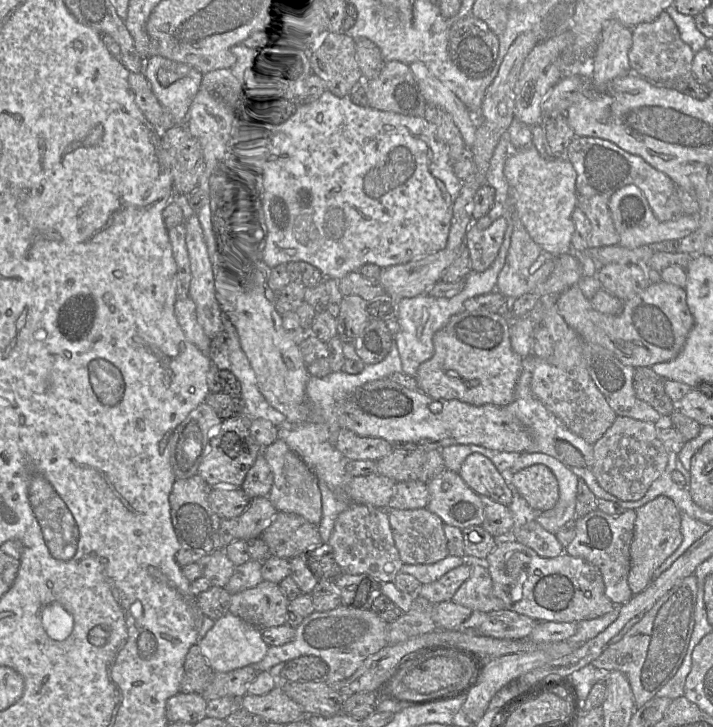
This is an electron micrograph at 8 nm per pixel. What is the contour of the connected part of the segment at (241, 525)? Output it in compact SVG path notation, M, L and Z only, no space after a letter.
M268 496L252 498L247 509L237 518L236 539L248 541L261 536L277 512Z

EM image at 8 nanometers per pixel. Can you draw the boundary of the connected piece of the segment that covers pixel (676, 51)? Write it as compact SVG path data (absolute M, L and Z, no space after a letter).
M666 10L655 20L640 23L632 29L632 46L629 51L631 69L655 84L674 84L678 78L692 73L694 55L695 52L682 40L677 25Z

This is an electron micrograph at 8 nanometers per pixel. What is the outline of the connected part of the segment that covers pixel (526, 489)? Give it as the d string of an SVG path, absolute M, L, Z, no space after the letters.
M534 464L513 474L512 483L535 512L552 509L559 499L559 485L545 465Z

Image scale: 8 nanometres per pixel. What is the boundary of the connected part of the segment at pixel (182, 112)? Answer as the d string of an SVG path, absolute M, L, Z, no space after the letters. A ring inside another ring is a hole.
M149 56L144 63L144 76L150 82L153 93L171 117L173 124L186 123L192 100L200 89L203 75L201 71L190 65L175 62L162 56ZM159 69L175 72L179 75L179 79L165 87L157 79Z

